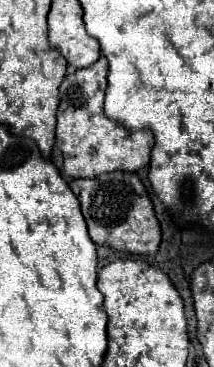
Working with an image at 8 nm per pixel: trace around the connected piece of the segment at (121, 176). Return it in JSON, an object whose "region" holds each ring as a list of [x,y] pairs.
{"region":[[[115,171],[91,179],[73,179],[69,187],[81,203],[81,213],[87,221],[93,243],[133,255],[157,253],[161,243],[161,229],[149,199],[149,191],[137,173]]]}

